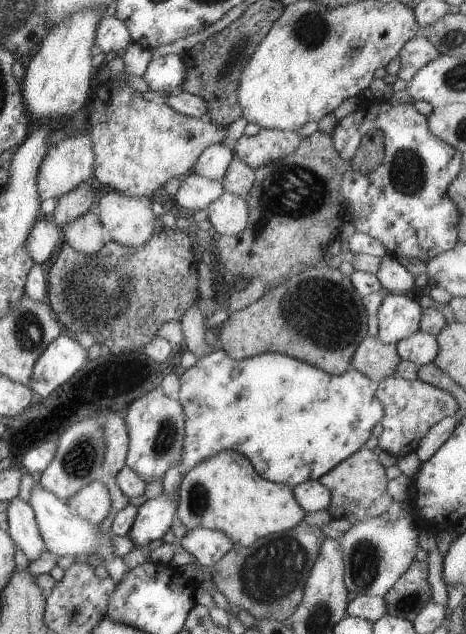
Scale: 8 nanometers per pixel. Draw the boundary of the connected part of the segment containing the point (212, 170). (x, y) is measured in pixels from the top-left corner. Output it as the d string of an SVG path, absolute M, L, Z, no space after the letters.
M225 143L211 144L200 153L192 166L192 172L208 180L219 180L232 157L233 152Z

